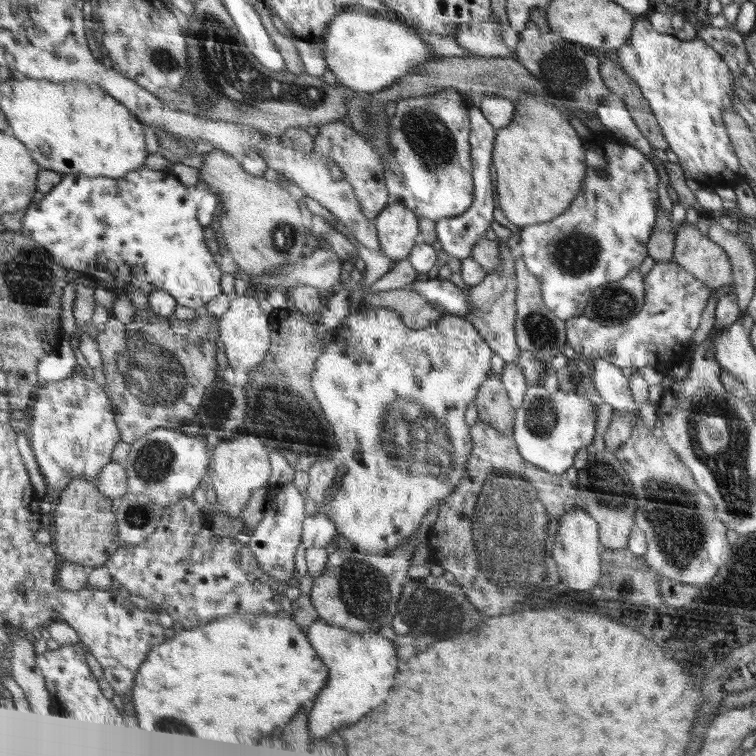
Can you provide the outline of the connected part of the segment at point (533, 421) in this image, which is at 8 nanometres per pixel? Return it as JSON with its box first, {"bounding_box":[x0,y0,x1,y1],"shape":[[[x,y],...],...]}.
{"bounding_box":[513,386,597,474],"shape":[[[534,386],[525,392],[523,403],[515,410],[513,438],[519,453],[532,464],[554,474],[565,473],[574,465],[580,449],[586,449],[596,436],[597,410],[582,392],[546,392],[545,386]]]}

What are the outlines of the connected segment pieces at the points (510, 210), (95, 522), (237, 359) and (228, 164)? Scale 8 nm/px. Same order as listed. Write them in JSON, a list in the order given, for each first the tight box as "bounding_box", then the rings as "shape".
[{"bounding_box":[492,95,587,227],"shape":[[[522,95],[514,101],[514,115],[508,126],[497,130],[492,163],[496,167],[496,192],[500,210],[517,227],[543,224],[560,216],[580,191],[580,182],[587,176],[584,168],[584,148],[568,120],[552,108],[552,104],[532,95]]]},{"bounding_box":[52,478,122,569],"shape":[[[74,478],[68,485],[55,506],[52,544],[66,561],[92,569],[102,566],[122,545],[119,540],[119,520],[110,510],[110,500],[99,494],[94,481]]]},{"bounding_box":[219,294,270,373],"shape":[[[248,294],[231,296],[228,310],[220,316],[219,327],[220,342],[224,345],[224,352],[232,369],[243,369],[249,373],[265,360],[270,346],[270,324],[256,298]]]},{"bounding_box":[198,147,308,278],"shape":[[[202,147],[204,152],[203,165],[198,168],[200,180],[208,182],[212,186],[212,190],[220,190],[226,194],[224,208],[219,212],[219,221],[222,228],[223,237],[226,246],[230,252],[230,260],[236,263],[241,274],[246,278],[248,276],[266,276],[268,272],[276,272],[282,266],[292,264],[298,261],[302,256],[302,248],[306,246],[308,240],[308,230],[302,224],[302,214],[298,204],[292,200],[292,195],[280,184],[262,178],[256,178],[252,174],[248,174],[241,165],[239,157],[228,155],[222,150]]]}]

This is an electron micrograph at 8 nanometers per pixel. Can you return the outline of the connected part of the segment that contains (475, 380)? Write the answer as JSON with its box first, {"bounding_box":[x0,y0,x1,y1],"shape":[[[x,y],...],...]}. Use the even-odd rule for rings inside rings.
{"bounding_box":[305,306,494,555],"shape":[[[361,306],[359,315],[348,315],[344,321],[332,332],[330,345],[326,346],[323,354],[317,362],[318,370],[313,375],[313,388],[315,388],[315,396],[322,406],[325,418],[332,425],[332,433],[335,434],[335,450],[328,460],[324,463],[315,463],[307,471],[309,474],[309,486],[305,490],[308,496],[314,500],[317,512],[326,514],[334,524],[338,533],[354,546],[354,550],[364,554],[384,555],[390,551],[396,550],[404,542],[406,537],[416,534],[420,523],[424,521],[424,517],[428,516],[429,509],[434,505],[442,505],[443,499],[446,499],[450,493],[457,489],[459,482],[462,481],[468,470],[468,457],[472,454],[472,436],[471,427],[464,420],[464,413],[467,406],[474,400],[479,387],[488,379],[490,374],[490,358],[494,356],[494,350],[489,346],[488,342],[479,333],[476,326],[472,325],[468,319],[464,320],[464,316],[446,313],[442,322],[436,325],[428,326],[420,330],[412,330],[408,327],[396,311],[386,308],[372,308],[372,306]],[[344,470],[344,474],[340,476],[338,482],[338,490],[331,500],[325,498],[326,491],[332,485],[332,481],[338,478],[338,472]]]}

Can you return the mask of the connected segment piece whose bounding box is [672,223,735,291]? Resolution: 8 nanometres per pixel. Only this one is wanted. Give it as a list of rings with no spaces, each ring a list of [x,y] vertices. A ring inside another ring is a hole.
[[[690,223],[680,224],[673,251],[672,261],[706,282],[712,291],[735,280],[731,259],[726,251]]]

